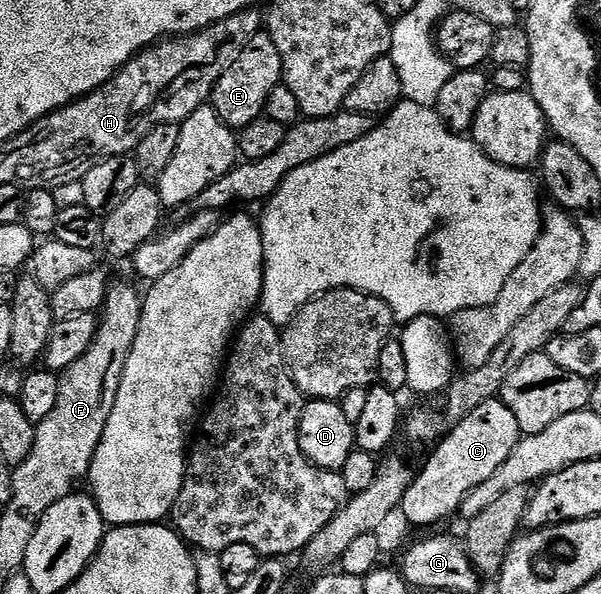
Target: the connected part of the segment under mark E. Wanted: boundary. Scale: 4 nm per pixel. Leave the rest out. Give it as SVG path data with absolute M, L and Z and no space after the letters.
M259 33L240 49L240 57L224 69L224 73L216 81L212 96L214 111L230 126L241 129L264 115L268 93L282 83L282 58L276 49L276 41L265 33Z

